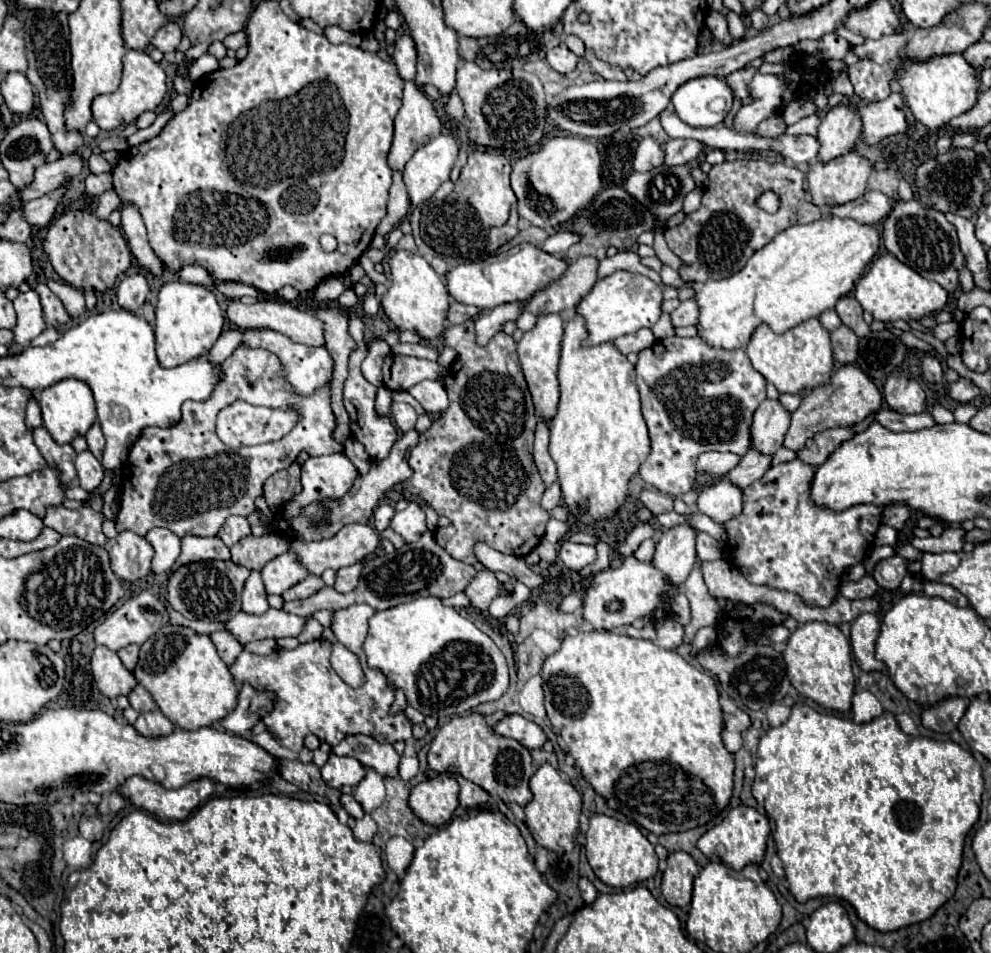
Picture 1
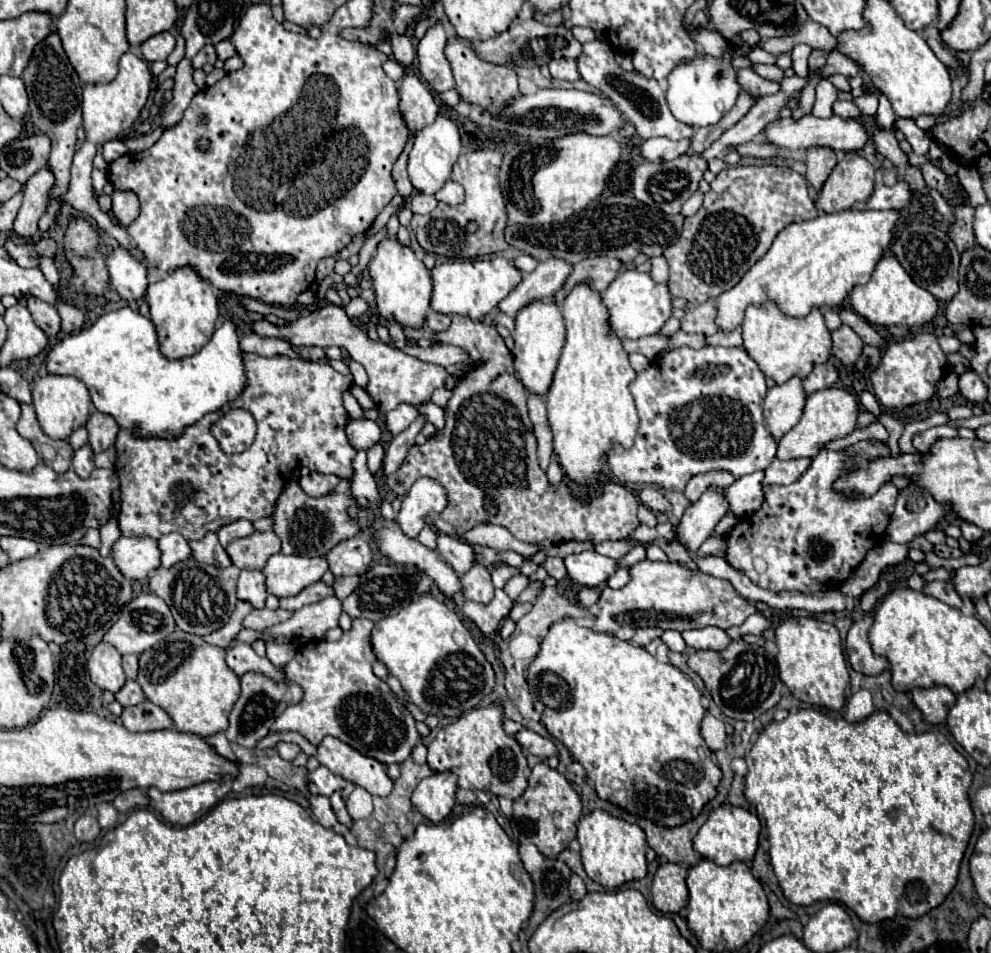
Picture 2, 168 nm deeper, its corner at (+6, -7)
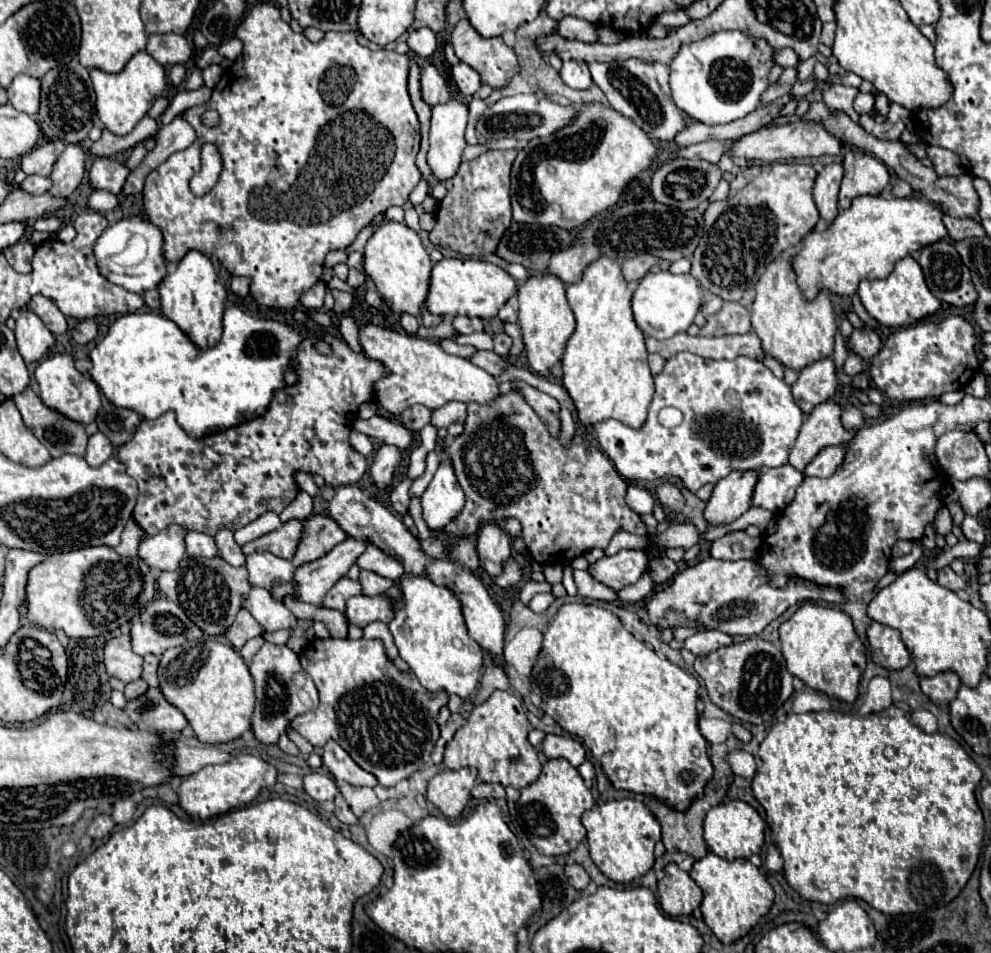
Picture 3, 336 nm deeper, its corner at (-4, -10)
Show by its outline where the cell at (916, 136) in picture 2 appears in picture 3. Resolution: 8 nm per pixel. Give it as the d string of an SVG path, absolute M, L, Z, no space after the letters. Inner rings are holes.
M928 146L928 158L932 160L932 166L940 176L964 174L960 158L950 150L944 150L944 148L938 148L938 146Z

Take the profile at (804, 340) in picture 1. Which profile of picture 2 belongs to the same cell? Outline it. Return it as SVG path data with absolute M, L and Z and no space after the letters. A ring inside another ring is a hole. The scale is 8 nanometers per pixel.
M764 303L760 307L750 305L742 323L742 339L746 353L756 361L766 377L774 379L776 385L786 383L792 377L808 377L816 363L826 363L832 355L830 331L818 309L812 309L810 315L802 319L792 319L782 315L774 303Z

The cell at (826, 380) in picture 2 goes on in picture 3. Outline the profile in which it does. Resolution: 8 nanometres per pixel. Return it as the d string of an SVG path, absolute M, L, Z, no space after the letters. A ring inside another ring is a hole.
M850 354L850 356L846 358L846 362L844 362L844 372L846 372L848 376L854 376L854 374L862 372L864 368L866 368L866 362L864 362L858 354Z

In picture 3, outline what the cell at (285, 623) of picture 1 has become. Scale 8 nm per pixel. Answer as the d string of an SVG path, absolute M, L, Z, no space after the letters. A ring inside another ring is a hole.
M392 586L390 590L378 594L378 596L354 596L348 600L346 604L346 616L348 616L348 622L354 624L354 626L360 626L364 628L366 624L370 622L390 622L396 612L394 612L394 604L402 600L402 594L396 586Z

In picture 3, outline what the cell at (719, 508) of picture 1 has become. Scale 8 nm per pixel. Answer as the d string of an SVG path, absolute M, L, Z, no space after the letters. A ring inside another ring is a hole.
M790 464L764 470L756 484L752 504L762 506L770 512L782 512L794 500L796 488L802 484L802 480L804 474Z

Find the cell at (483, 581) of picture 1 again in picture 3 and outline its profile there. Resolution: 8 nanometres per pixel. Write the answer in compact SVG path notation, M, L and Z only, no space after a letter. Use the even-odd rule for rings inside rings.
M482 524L476 534L478 554L482 568L488 572L488 576L496 578L502 572L504 560L512 554L512 538L496 524Z

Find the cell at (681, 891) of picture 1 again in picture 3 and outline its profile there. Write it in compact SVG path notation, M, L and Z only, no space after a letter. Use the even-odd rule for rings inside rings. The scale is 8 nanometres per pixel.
M676 864L664 868L664 878L658 882L658 896L662 910L670 916L690 916L702 902L700 886Z

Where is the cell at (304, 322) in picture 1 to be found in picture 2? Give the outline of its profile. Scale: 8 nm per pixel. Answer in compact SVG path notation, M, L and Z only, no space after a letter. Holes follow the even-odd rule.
M326 305L320 311L314 311L310 317L300 317L296 321L288 321L284 325L270 323L266 319L254 321L252 331L260 337L276 337L282 339L294 347L328 347L336 345L340 349L346 349L354 361L358 361L366 373L368 373L368 393L372 401L384 411L392 411L400 403L410 403L410 405L420 405L426 403L432 397L432 391L444 385L444 379L448 377L446 369L440 365L424 363L416 357L410 357L382 341L374 343L368 339L364 331L358 329L358 325L336 305Z

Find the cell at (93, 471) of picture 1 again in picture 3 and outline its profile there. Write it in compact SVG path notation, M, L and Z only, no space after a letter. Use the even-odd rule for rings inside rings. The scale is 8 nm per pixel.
M96 432L90 436L88 440L88 448L86 448L86 462L90 466L100 466L102 462L106 462L110 456L114 454L114 446L112 442L102 434L102 432Z

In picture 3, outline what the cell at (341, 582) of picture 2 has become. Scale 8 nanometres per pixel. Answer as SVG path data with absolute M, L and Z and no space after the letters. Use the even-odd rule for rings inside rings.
M360 570L360 578L358 582L362 584L362 592L366 596L376 596L384 590L388 590L390 586L394 586L394 580L388 580L388 578L382 578L370 570Z

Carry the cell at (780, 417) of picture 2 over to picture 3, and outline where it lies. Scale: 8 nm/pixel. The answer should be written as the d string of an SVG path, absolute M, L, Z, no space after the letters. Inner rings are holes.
M822 358L806 366L798 380L792 384L792 394L796 404L804 414L810 414L818 404L830 400L836 394L838 378L832 358Z

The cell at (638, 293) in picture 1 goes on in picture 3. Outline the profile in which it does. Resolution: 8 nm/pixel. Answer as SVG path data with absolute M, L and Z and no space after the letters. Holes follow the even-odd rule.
M658 272L646 274L632 296L632 310L636 324L644 330L644 334L664 340L678 332L686 332L694 322L694 316L700 312L704 304L704 288L698 286L698 280L690 274L672 274Z

